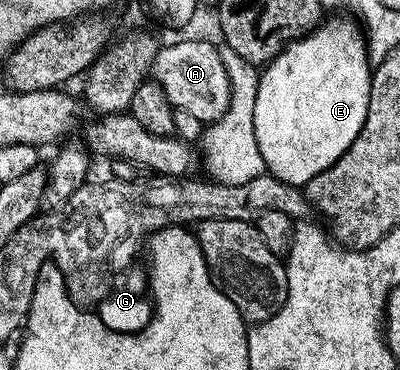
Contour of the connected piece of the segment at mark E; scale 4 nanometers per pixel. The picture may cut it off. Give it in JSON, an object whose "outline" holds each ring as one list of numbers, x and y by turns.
{"outline":[[353,18,329,19,319,23,318,28,303,39,288,44,271,63,261,68,258,76,254,132,260,157,264,157,269,174,301,189,312,177,324,173,337,159,344,157,360,129,364,129,364,117,368,117,372,64,363,28]]}

